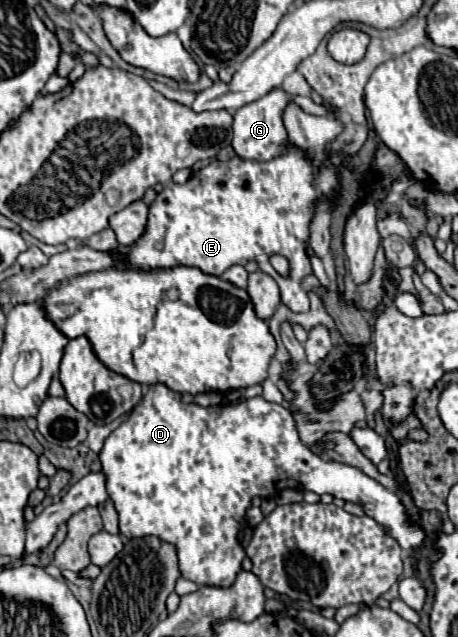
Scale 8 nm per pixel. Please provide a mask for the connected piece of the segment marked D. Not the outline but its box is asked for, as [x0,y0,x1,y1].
[100,383,424,587]

